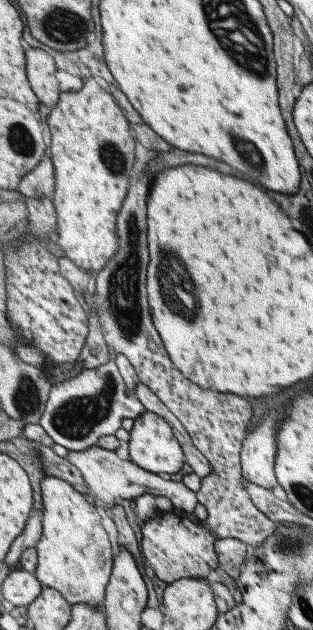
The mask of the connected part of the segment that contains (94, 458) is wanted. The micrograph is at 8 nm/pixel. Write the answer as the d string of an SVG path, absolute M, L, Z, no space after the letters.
M91 446L85 451L68 451L67 459L78 467L89 485L87 498L96 505L115 505L121 499L134 499L143 494L164 495L173 503L174 510L184 510L194 513L199 505L197 492L191 491L187 485L180 481L167 481L164 475L153 473L139 467L133 461L119 459L115 451L103 447Z

